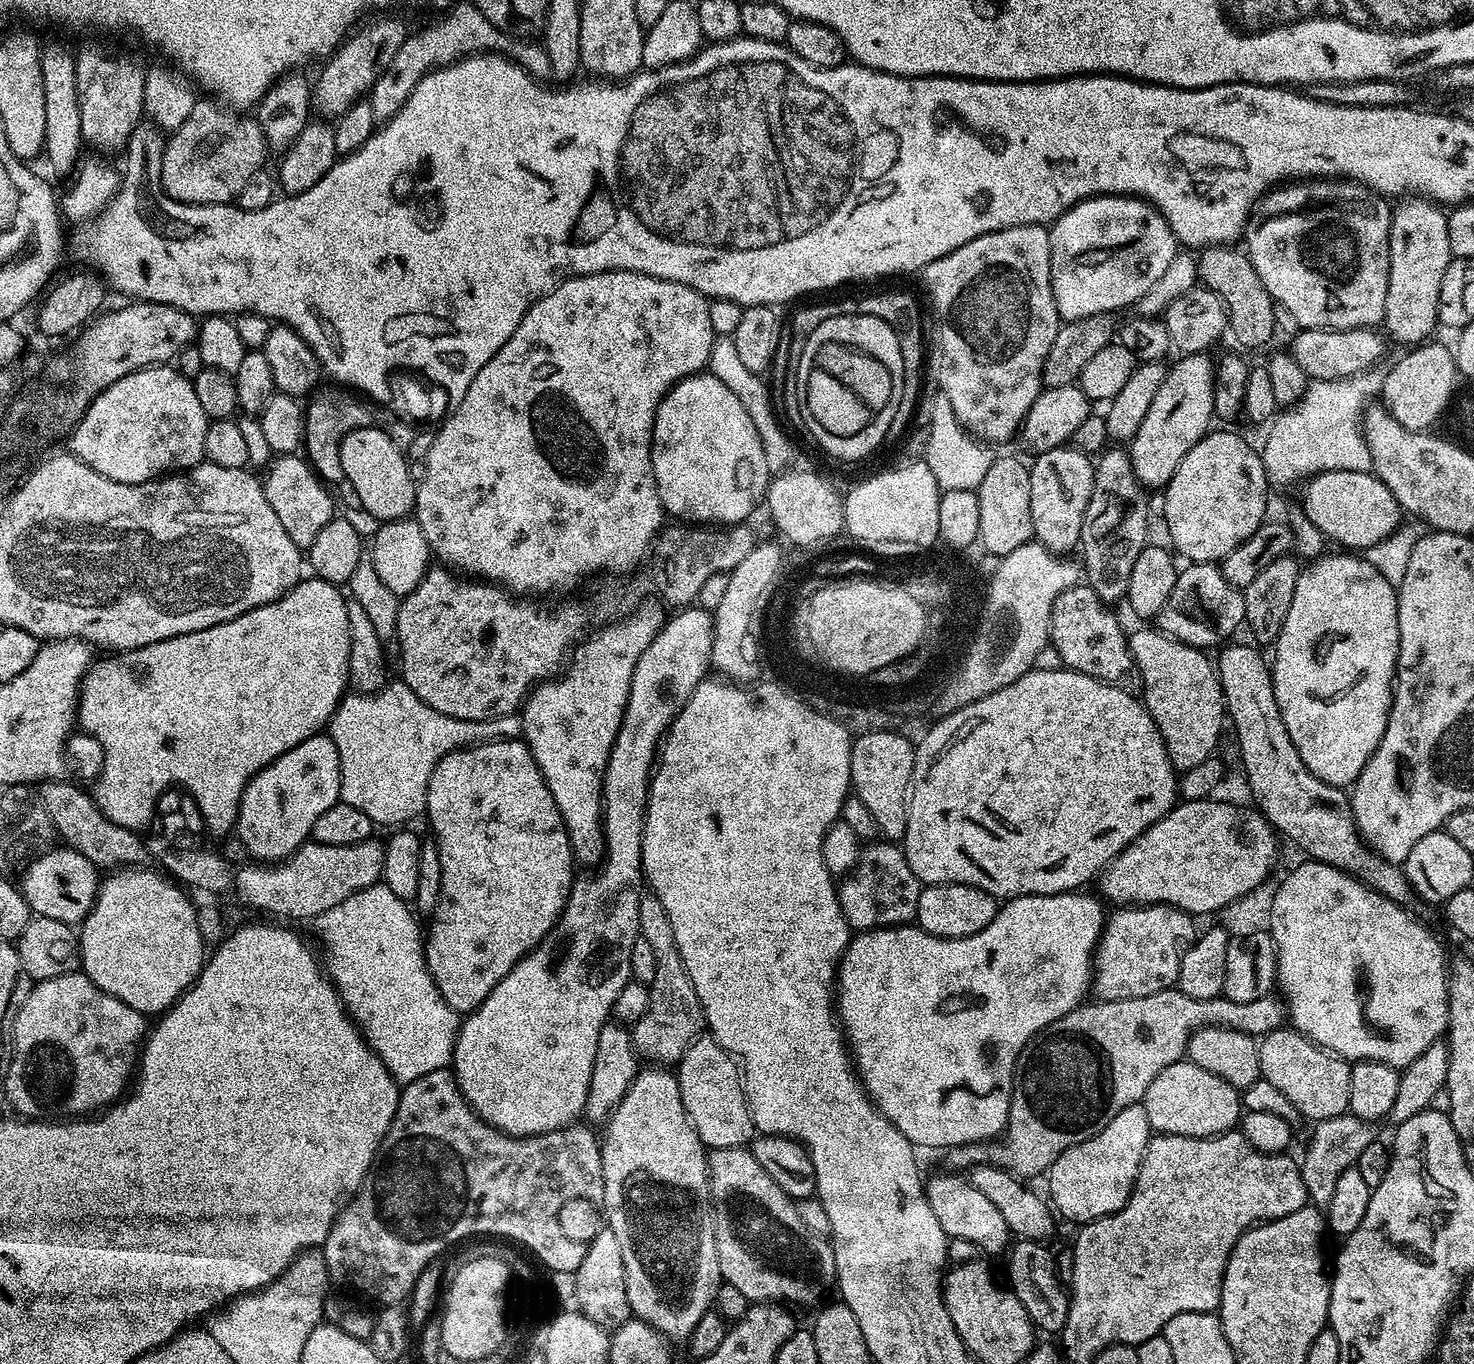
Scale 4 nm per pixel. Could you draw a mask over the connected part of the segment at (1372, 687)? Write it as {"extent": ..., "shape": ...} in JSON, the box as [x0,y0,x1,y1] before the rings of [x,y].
{"extent":[1271,554,1398,789],"shape":[[[1324,554],[1311,562],[1305,563],[1300,570],[1300,577],[1294,586],[1294,598],[1290,602],[1290,614],[1286,614],[1286,622],[1282,626],[1280,635],[1274,641],[1276,657],[1271,657],[1272,685],[1274,685],[1274,698],[1278,702],[1278,710],[1282,714],[1282,722],[1286,722],[1286,730],[1302,758],[1302,762],[1319,780],[1333,784],[1335,788],[1347,789],[1355,784],[1360,771],[1374,754],[1380,744],[1382,734],[1388,725],[1388,712],[1392,708],[1392,689],[1396,679],[1396,659],[1398,658],[1398,602],[1397,589],[1370,562],[1366,562],[1359,555],[1344,554],[1348,556],[1329,556]]]}

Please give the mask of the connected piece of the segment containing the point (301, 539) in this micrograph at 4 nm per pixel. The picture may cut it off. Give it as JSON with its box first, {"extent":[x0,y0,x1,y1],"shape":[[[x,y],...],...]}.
{"extent":[262,454,334,549],"shape":[[[300,454],[277,455],[267,472],[268,477],[263,477],[262,480],[264,493],[270,506],[274,506],[274,514],[278,514],[278,522],[286,526],[286,534],[290,534],[290,538],[300,549],[311,548],[322,526],[326,526],[326,522],[334,518],[332,496],[327,492],[329,489],[316,475],[312,465]]]}

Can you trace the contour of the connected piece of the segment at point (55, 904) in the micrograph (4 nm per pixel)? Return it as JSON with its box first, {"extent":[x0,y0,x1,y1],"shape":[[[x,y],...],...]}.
{"extent":[23,847,102,926],"shape":[[[59,847],[52,848],[49,852],[41,851],[35,857],[40,864],[36,863],[36,868],[30,868],[32,876],[23,873],[23,877],[28,879],[28,891],[24,893],[24,900],[36,916],[54,918],[63,924],[76,926],[92,911],[102,876],[96,865],[91,864],[85,856],[73,848]]]}

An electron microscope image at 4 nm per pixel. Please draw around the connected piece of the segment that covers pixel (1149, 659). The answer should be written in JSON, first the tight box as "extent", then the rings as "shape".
{"extent":[1128,628,1226,770],"shape":[[[1140,628],[1136,633],[1131,633],[1128,636],[1128,648],[1132,652],[1135,671],[1140,671],[1140,676],[1144,679],[1142,703],[1152,715],[1156,729],[1164,740],[1173,769],[1185,770],[1206,762],[1217,751],[1215,748],[1220,740],[1220,731],[1224,724],[1226,728],[1224,691],[1220,688],[1220,677],[1213,661],[1211,664],[1201,649],[1192,648],[1181,640],[1173,640],[1171,636],[1152,628]]]}

